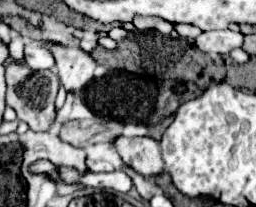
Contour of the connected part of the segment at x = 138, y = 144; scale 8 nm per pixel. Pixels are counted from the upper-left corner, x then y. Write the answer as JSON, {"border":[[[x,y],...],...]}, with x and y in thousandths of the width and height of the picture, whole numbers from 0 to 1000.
{"border":[[[465,662],[449,681],[449,710],[473,749],[473,768],[496,797],[520,797],[527,826],[551,845],[613,845],[637,826],[637,768],[621,739],[621,700],[582,662]]]}

